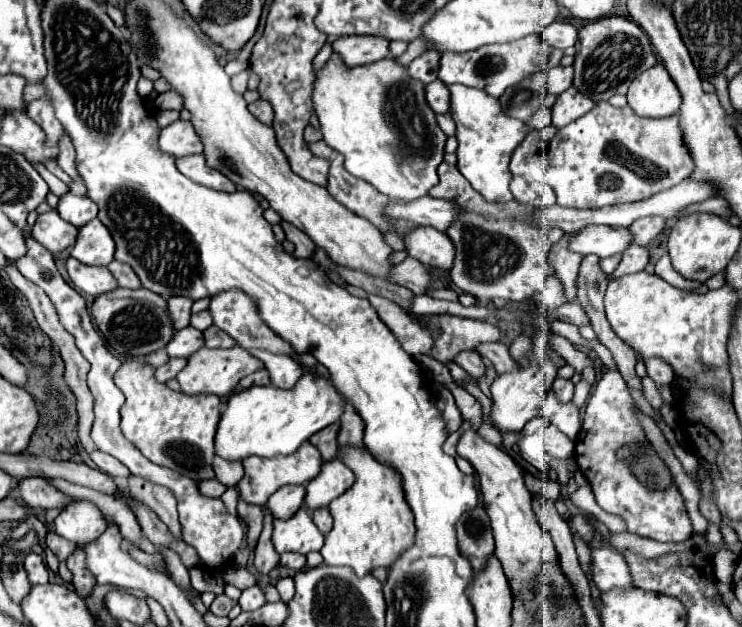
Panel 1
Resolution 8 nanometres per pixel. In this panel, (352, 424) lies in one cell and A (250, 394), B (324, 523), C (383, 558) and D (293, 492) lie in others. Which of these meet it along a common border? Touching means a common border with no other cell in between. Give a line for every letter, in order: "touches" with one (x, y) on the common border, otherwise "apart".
A: touches (343, 410)
B: apart
C: touches (350, 447)
D: apart

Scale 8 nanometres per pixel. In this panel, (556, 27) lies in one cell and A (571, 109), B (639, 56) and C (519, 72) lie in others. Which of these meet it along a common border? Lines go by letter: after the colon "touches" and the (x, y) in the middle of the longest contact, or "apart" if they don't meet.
A: apart
B: touches (577, 38)
C: touches (547, 41)

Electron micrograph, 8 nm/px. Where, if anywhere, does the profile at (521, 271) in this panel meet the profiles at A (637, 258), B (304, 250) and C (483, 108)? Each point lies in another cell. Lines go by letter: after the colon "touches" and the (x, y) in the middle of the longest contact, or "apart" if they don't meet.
A: apart
B: apart
C: touches (478, 191)

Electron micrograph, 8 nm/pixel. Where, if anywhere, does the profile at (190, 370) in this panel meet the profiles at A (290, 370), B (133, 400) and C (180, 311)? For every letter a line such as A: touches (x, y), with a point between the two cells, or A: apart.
A: touches (257, 357)
B: touches (202, 393)
C: apart

